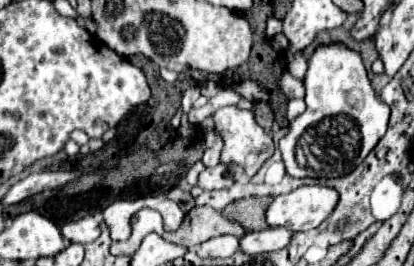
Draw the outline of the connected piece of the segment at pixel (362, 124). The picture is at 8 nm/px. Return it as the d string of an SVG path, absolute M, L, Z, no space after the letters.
M332 44L318 48L308 60L308 74L304 80L306 86L306 112L300 114L292 124L284 138L280 138L280 152L286 166L286 172L292 178L338 178L352 172L370 150L380 142L386 134L390 108L376 96L370 80L366 76L366 68L358 52L346 48L344 44Z

